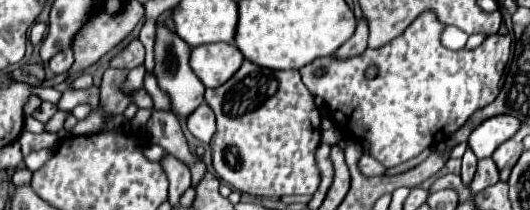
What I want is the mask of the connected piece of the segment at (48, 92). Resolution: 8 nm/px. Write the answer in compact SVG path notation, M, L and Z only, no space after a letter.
M33 87L33 93L37 97L41 97L43 101L51 101L51 103L57 103L61 99L61 91L57 91L57 89L39 89L39 87Z

